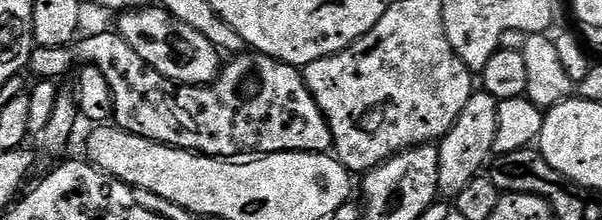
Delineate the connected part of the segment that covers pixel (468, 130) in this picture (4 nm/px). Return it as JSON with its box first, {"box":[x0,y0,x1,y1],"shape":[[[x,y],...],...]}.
{"box":[438,90,499,196],"shape":[[[476,90],[469,101],[465,101],[465,109],[461,109],[461,117],[457,117],[453,129],[449,129],[449,133],[438,144],[439,189],[444,196],[459,195],[461,189],[465,189],[465,185],[469,185],[469,181],[473,181],[488,166],[495,149],[498,108],[499,100],[485,90]]]}

